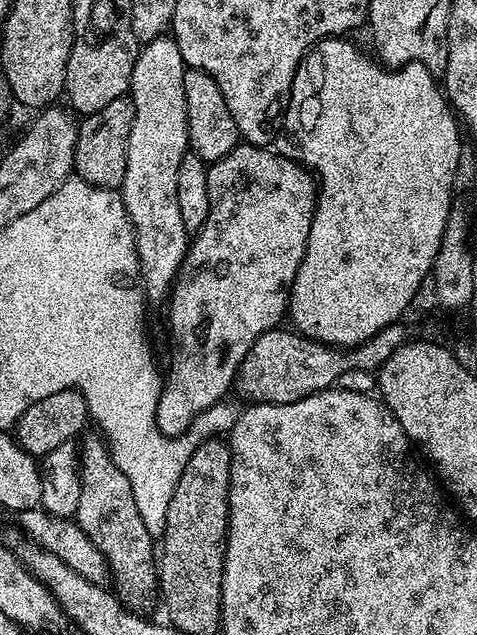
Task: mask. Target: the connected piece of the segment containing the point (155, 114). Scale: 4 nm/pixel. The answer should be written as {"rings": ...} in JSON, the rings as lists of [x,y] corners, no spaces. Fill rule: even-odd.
{"rings":[[[160,37],[146,40],[140,46],[139,56],[133,65],[130,96],[135,106],[133,129],[129,133],[129,149],[125,165],[125,181],[121,188],[123,204],[135,230],[135,244],[139,257],[139,273],[148,304],[168,298],[175,285],[183,259],[189,246],[189,232],[181,221],[181,205],[177,205],[177,173],[181,161],[189,154],[187,146],[187,110],[185,109],[185,73],[188,68],[177,49],[174,38]]]}

